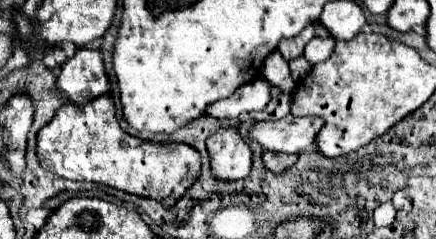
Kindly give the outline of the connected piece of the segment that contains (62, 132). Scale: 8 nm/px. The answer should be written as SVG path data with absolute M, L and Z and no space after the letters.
M108 95L84 107L66 103L38 133L36 155L40 165L70 181L102 183L138 197L148 197L170 209L200 175L200 153L186 143L152 143L128 135L116 119Z

